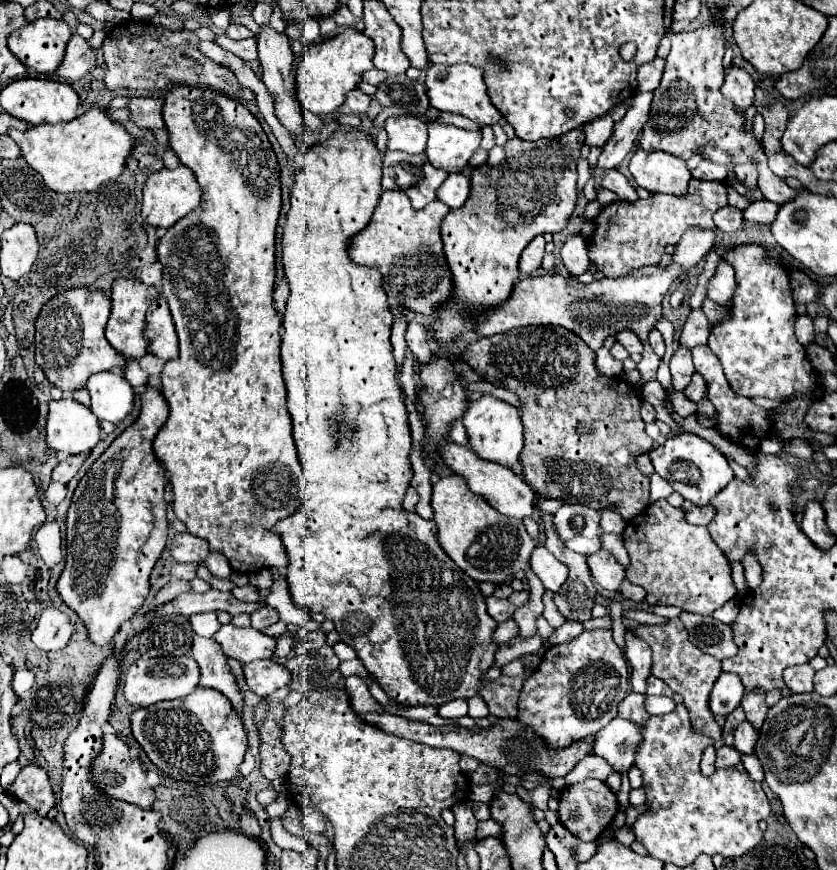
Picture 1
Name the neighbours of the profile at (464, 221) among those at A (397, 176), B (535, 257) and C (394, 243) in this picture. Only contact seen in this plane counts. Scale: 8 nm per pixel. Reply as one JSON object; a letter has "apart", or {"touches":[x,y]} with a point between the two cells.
{"A":"apart","B":{"touches":[523,250]},"C":{"touches":[447,264]}}

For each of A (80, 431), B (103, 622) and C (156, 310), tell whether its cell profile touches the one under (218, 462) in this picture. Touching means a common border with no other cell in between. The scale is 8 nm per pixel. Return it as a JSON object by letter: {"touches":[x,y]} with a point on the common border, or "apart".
{"A":"apart","B":{"touches":[157,433]},"C":{"touches":[174,327]}}

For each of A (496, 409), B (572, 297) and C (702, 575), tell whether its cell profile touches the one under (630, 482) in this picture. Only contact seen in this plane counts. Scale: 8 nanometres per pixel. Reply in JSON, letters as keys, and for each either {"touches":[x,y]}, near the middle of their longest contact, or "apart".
{"A":{"touches":[522,434]},"B":{"touches":[544,325]},"C":{"touches":[638,514]}}

